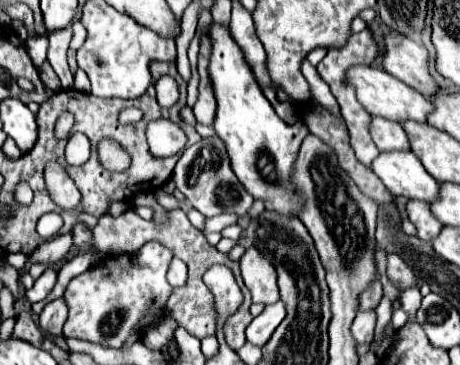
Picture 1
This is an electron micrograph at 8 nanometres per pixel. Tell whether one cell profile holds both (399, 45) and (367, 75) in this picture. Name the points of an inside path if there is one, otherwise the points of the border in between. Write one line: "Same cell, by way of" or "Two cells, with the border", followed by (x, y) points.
Two cells, with the border (383, 69), (388, 74), (392, 74), (392, 76), (401, 80), (404, 84), (423, 94), (427, 99), (430, 98)

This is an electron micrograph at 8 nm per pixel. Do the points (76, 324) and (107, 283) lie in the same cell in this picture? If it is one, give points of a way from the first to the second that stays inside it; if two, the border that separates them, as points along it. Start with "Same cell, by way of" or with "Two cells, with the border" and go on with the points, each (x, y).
Same cell, by way of (90, 303)

